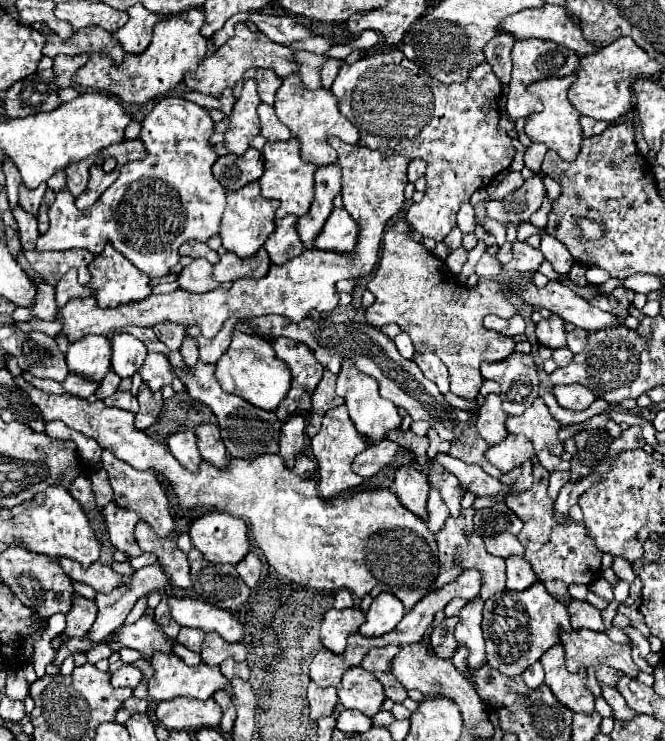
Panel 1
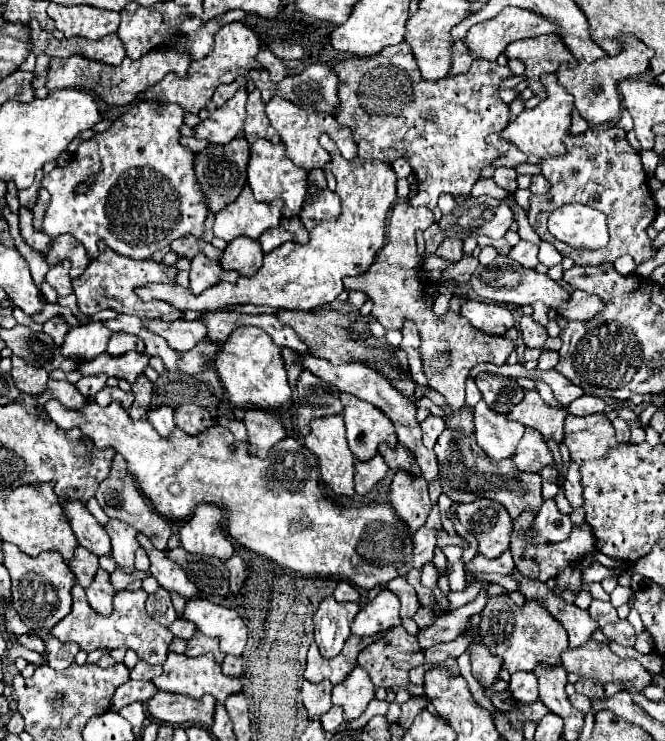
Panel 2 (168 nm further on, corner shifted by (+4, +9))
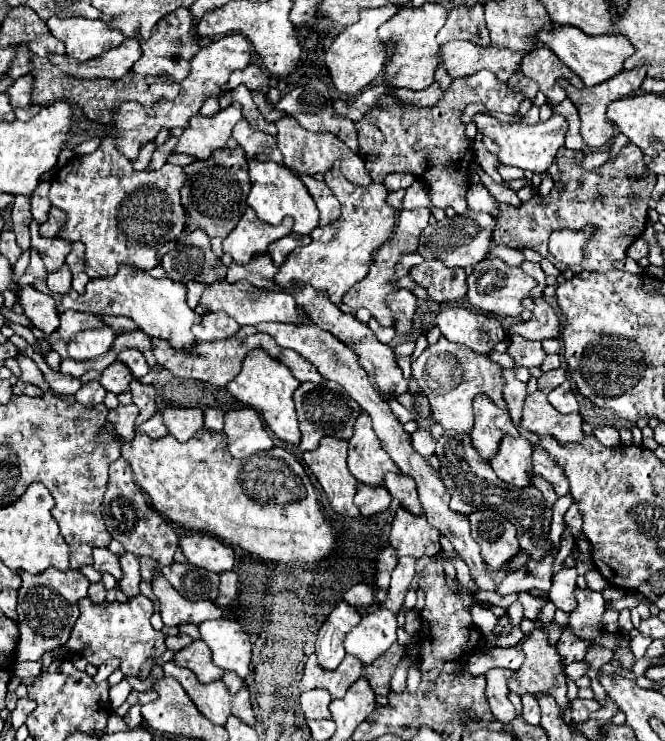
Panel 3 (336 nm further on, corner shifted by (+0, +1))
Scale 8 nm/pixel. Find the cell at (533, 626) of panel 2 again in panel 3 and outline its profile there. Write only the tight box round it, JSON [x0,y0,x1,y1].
[509,627,569,711]

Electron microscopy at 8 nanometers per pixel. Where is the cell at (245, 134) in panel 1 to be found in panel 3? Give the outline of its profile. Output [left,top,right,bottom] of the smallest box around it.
[175,103,241,159]

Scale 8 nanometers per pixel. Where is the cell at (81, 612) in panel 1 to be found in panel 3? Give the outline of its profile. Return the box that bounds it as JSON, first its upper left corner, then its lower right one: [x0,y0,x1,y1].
[63,597,165,677]

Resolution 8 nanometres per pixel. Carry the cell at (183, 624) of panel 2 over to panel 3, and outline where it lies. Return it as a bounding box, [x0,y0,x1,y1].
[165,635,193,651]

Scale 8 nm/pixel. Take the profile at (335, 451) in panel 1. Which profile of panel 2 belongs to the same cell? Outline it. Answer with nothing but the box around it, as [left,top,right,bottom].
[305,415,355,497]

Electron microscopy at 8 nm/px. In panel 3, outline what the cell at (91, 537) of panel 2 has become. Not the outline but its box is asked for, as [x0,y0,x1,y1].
[93,549,121,579]

